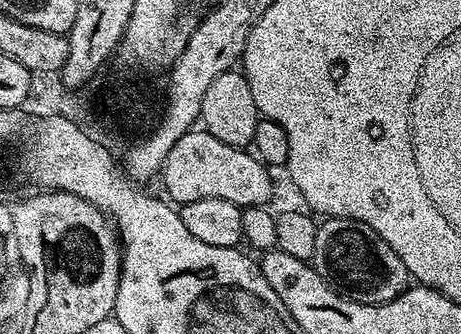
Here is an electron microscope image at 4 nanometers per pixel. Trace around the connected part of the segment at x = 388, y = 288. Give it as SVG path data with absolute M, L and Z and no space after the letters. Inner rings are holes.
M325 217L318 225L318 236L314 240L314 256L310 265L326 279L333 290L340 291L344 297L380 306L394 300L410 285L410 275L406 264L398 260L398 252L374 228L353 218Z

